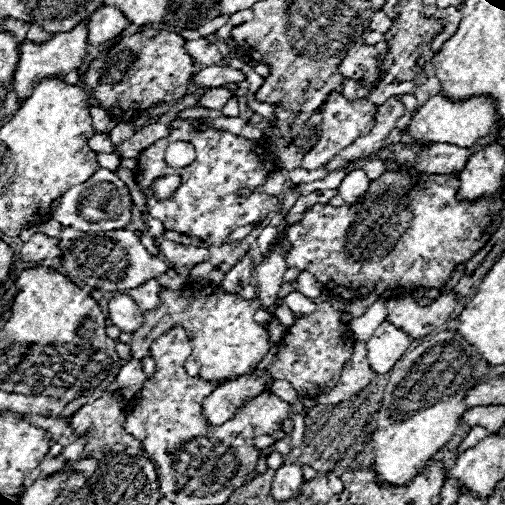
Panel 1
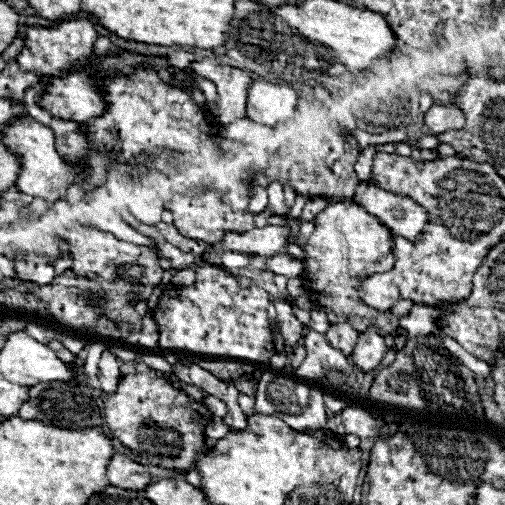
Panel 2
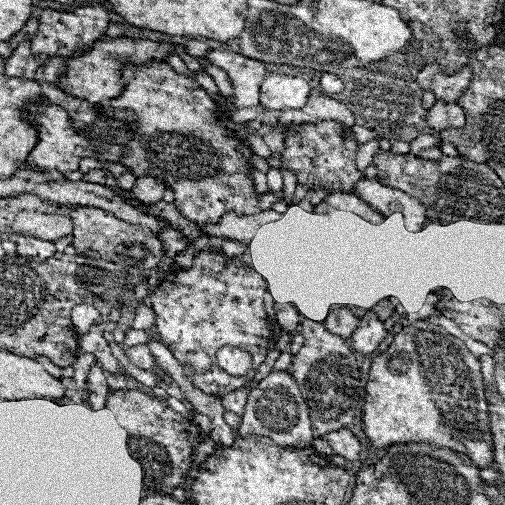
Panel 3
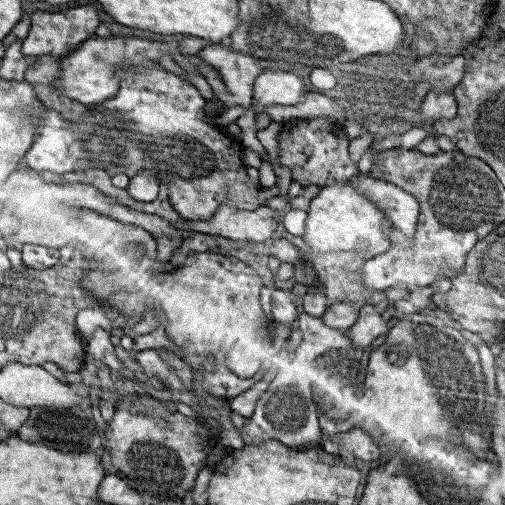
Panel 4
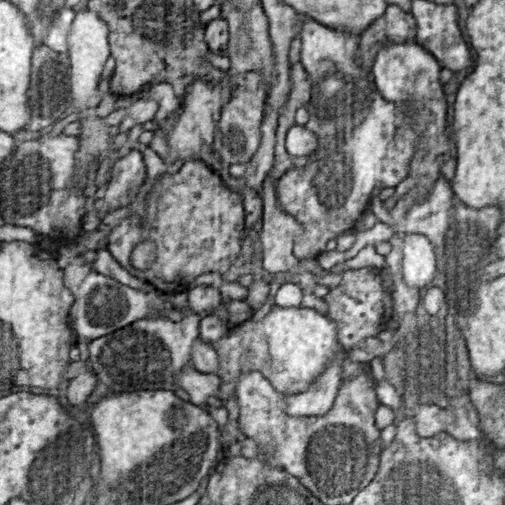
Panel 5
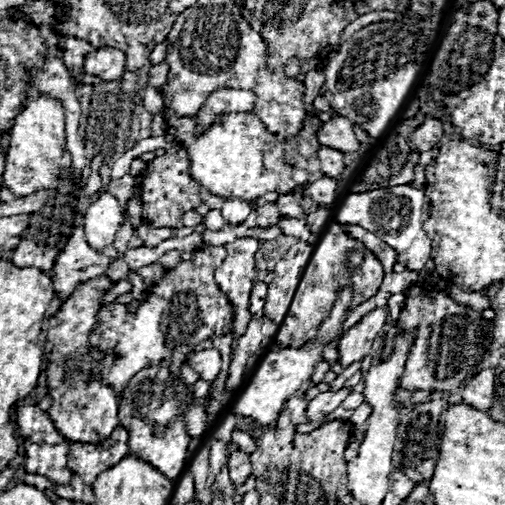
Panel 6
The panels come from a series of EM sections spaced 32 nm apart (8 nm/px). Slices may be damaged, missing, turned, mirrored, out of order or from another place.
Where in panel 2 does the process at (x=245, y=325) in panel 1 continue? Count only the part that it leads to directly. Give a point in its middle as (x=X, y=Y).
(x=347, y=243)

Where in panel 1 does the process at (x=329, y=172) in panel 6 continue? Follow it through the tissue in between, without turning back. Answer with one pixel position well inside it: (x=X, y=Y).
(x=145, y=296)

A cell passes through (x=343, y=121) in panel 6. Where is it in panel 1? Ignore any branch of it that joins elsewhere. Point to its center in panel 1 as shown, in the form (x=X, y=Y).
(x=123, y=312)

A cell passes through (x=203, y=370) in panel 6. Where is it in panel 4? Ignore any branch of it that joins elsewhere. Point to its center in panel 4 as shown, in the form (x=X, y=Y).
(x=143, y=187)

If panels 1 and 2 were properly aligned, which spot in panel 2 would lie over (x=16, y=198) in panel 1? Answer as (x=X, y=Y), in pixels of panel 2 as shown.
(x=324, y=471)

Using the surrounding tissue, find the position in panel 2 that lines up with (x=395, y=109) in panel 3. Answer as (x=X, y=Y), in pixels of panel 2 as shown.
(x=395, y=110)

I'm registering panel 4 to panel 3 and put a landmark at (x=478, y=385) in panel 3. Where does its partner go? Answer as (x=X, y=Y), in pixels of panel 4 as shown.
(x=476, y=377)

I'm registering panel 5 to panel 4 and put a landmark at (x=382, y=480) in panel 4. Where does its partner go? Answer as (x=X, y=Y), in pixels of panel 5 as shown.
(x=50, y=410)

